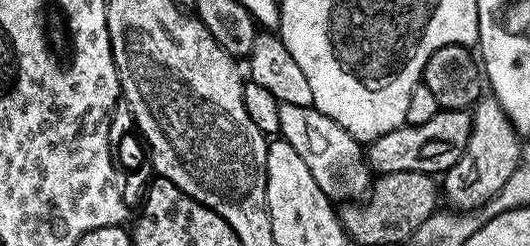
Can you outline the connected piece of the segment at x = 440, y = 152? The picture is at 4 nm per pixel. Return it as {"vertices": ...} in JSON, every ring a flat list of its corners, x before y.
{"vertices":[[440,109,433,120,426,124,399,126,393,132,385,132,385,136,374,138,366,147,367,164,376,175,393,172,425,172,432,176,446,174,457,160,461,160,461,152,465,152,465,144,469,144,471,135,471,110]]}

